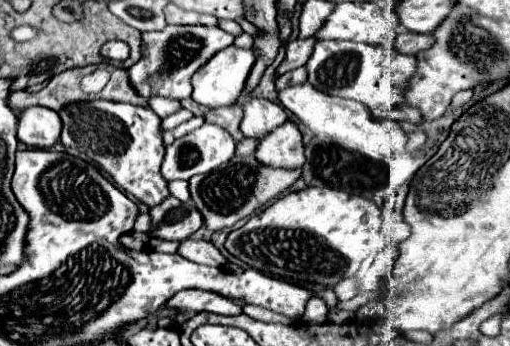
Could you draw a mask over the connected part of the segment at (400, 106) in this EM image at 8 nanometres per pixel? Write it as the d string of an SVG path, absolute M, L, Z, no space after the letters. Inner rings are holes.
M317 41L315 49L307 61L309 83L335 97L361 101L371 109L377 119L395 119L395 121L411 121L421 123L417 109L405 105L403 87L405 81L413 75L415 57L397 53L393 47L353 43L353 41Z

